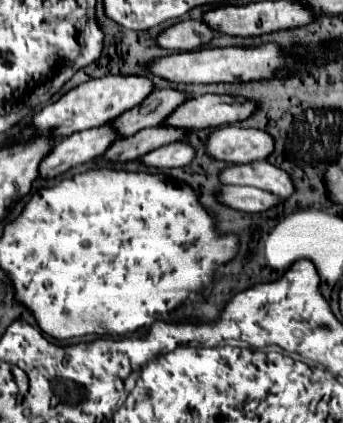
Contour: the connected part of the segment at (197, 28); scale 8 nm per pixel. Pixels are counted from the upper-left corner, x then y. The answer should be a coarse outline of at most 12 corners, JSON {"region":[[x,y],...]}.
{"region":[[202,19],[168,27],[158,45],[170,51],[206,47],[216,31]]}

